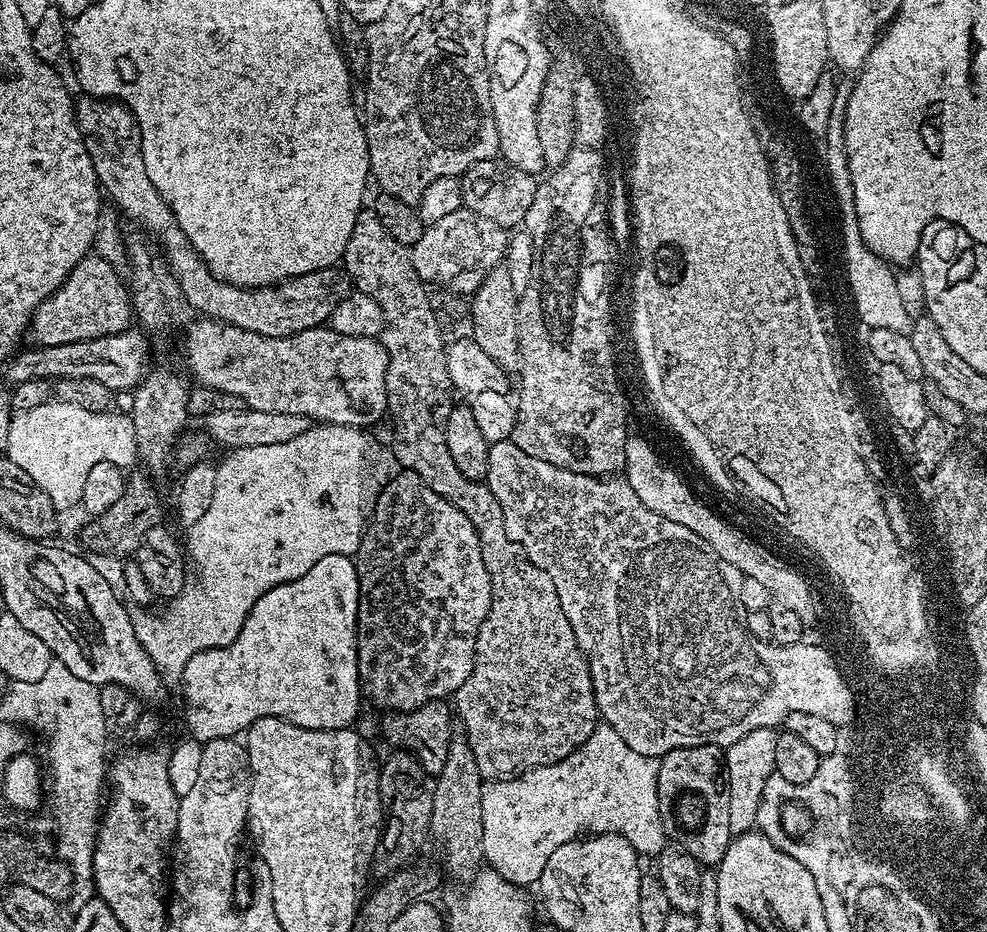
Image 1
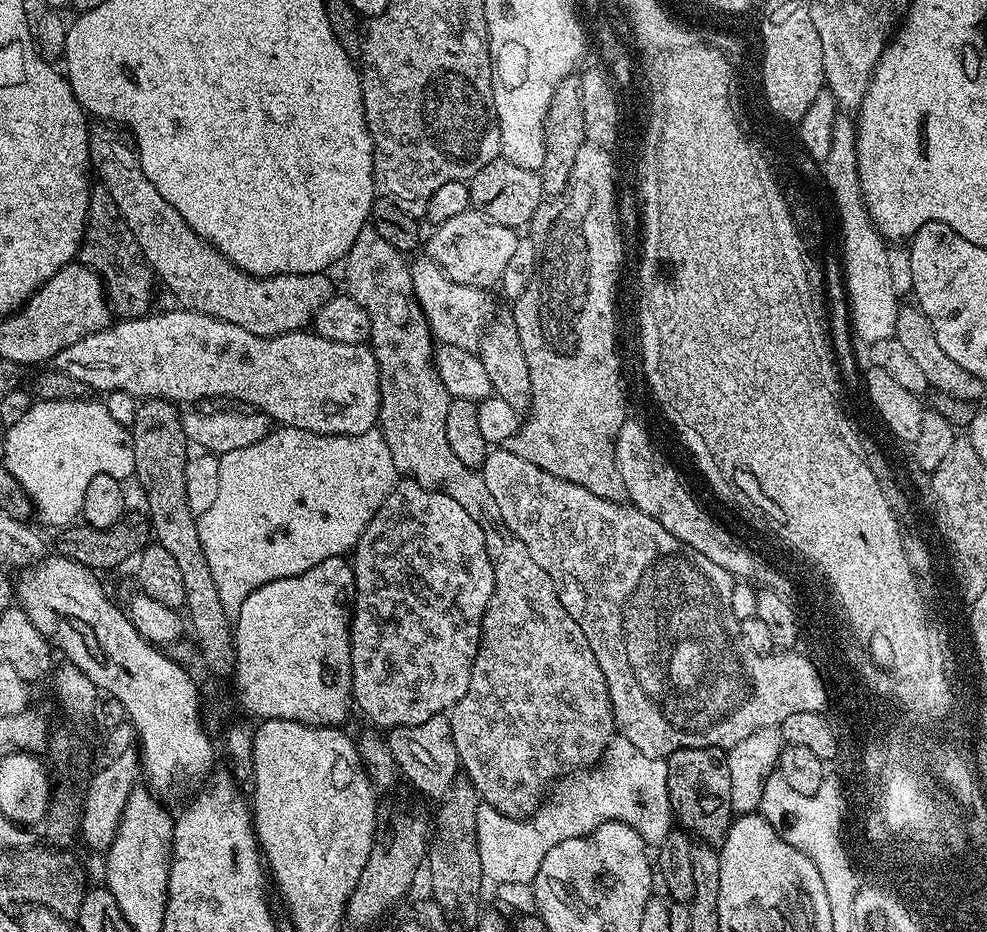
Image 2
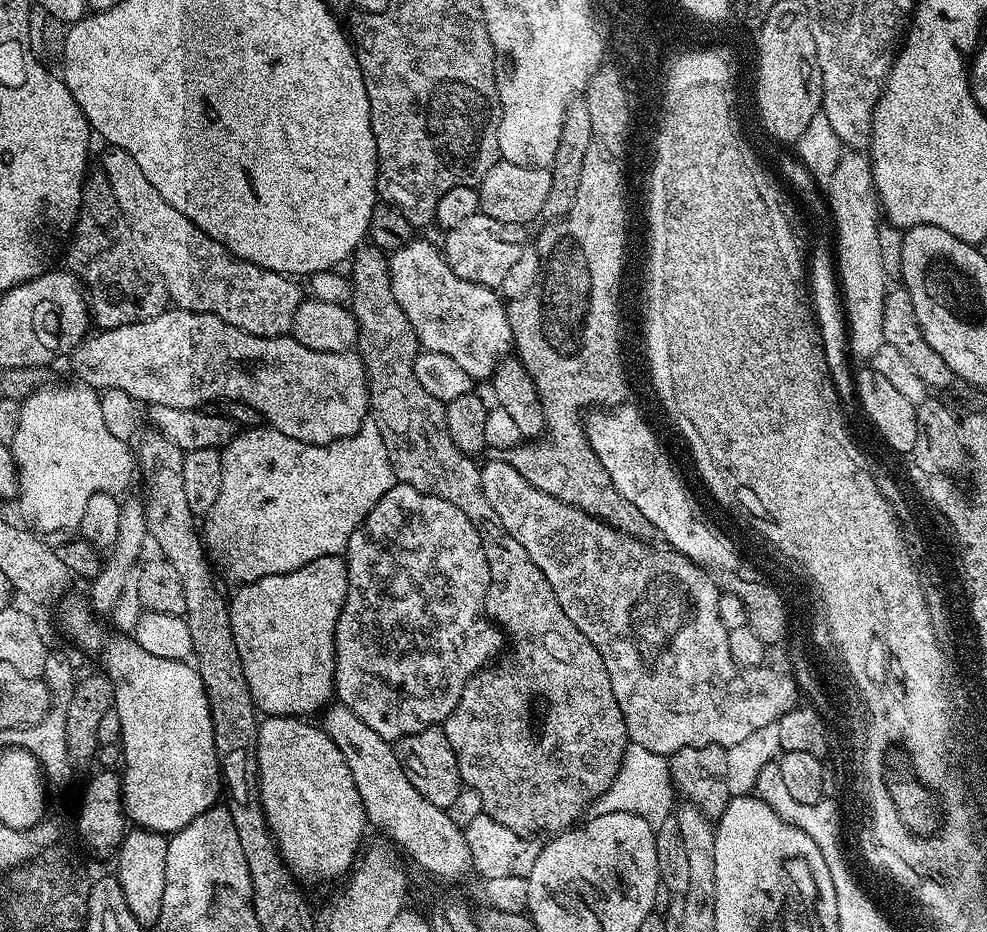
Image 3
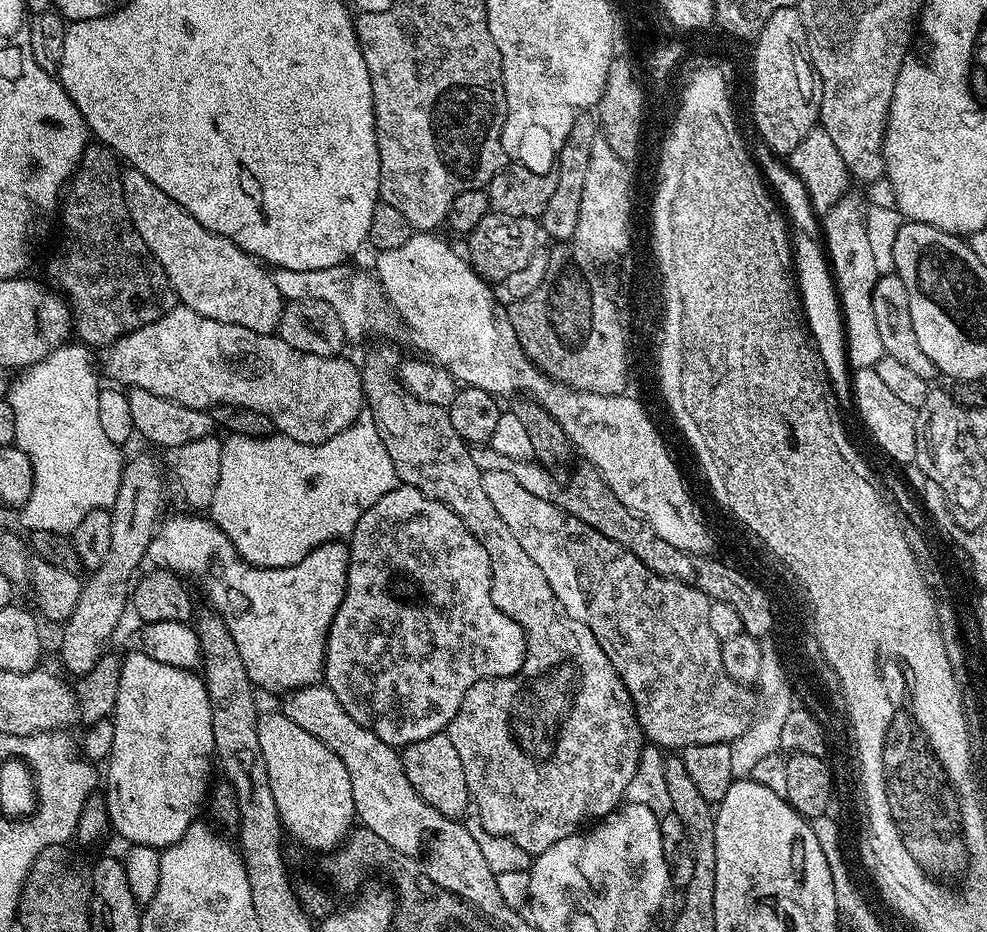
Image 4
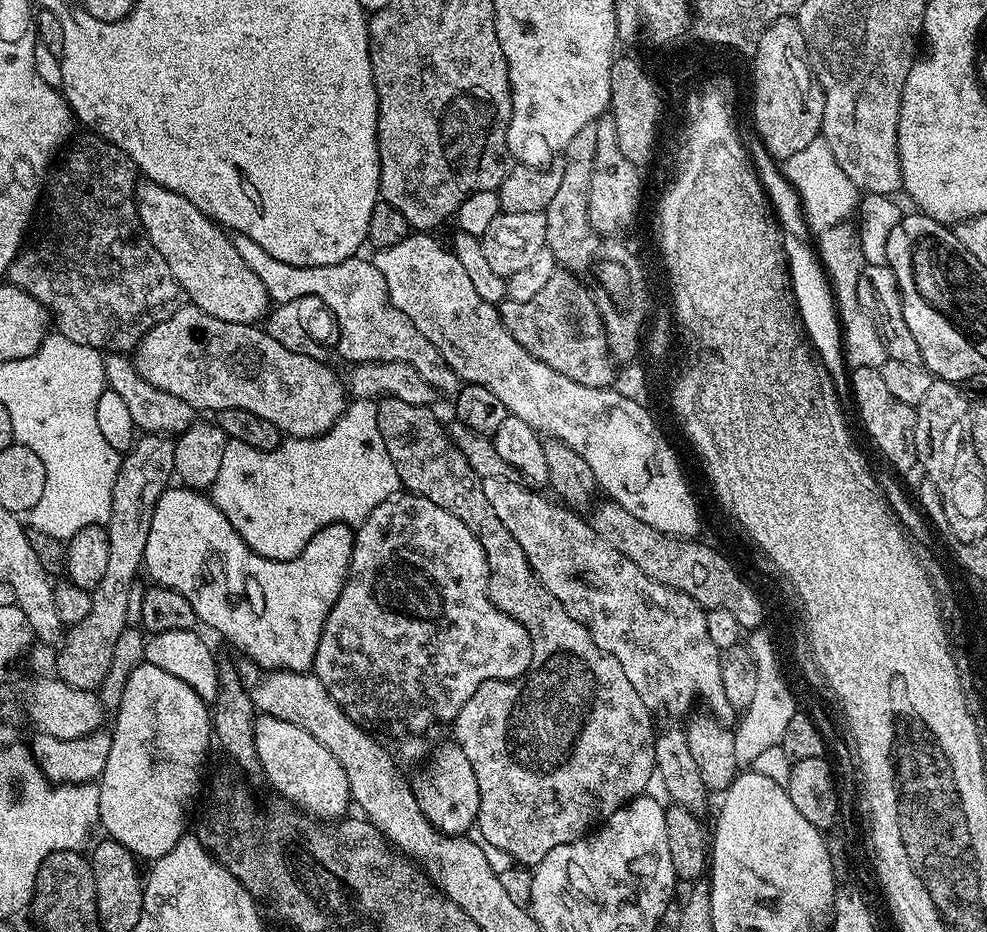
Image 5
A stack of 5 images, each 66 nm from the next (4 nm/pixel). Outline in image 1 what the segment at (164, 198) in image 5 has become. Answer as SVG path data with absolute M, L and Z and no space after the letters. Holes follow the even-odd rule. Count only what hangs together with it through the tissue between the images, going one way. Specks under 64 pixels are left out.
M87 94L81 95L75 105L76 125L84 136L84 145L90 154L90 162L94 162L94 174L101 189L107 199L109 196L117 204L115 207L125 217L128 215L138 227L145 228L140 230L158 245L178 278L178 286L182 286L182 294L186 294L193 313L270 338L293 336L331 321L340 300L346 299L353 291L347 272L335 267L323 268L310 274L293 276L291 280L271 288L239 288L225 284L208 269L194 246L190 246L190 238L182 234L182 226L178 226L170 206L166 206L158 190L154 190L154 182L150 182L150 174L146 174L146 162L140 153L140 133L132 113L119 102L101 100Z

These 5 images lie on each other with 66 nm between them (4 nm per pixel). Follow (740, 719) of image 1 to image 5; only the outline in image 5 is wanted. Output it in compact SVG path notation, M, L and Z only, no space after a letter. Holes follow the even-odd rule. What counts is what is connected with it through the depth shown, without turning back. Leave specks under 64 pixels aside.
M503 474L485 475L480 485L486 494L486 502L494 506L494 514L498 514L502 526L506 526L506 530L514 536L514 542L522 546L542 586L546 586L546 590L562 602L566 614L570 614L570 618L577 620L591 634L596 645L606 650L606 654L618 658L626 678L630 678L634 690L638 690L638 698L642 698L648 708L661 708L672 716L687 717L692 703L701 700L712 711L709 713L721 722L727 721L728 715L733 715L734 709L726 698L726 690L722 690L722 649L710 642L710 634L706 631L708 613L698 602L642 574L642 570L638 570L626 554L618 554L610 542L602 542L587 519L582 520L578 517L581 515L567 506L551 504L546 497L536 493L539 491L525 486L519 479L507 480Z

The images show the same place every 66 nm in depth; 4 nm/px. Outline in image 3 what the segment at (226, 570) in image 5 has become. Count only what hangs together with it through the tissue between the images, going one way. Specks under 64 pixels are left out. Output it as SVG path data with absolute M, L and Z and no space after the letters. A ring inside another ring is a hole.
M343 555L327 556L318 558L290 574L274 574L266 578L258 578L249 584L239 585L235 589L236 593L231 593L228 601L230 610L230 626L234 630L234 646L238 646L238 654L242 658L242 670L246 670L246 682L250 686L252 701L257 709L265 717L269 716L295 716L297 718L311 717L311 712L323 713L324 709L333 703L336 691L336 627L338 618L342 614L342 606L346 602L348 593L348 562Z

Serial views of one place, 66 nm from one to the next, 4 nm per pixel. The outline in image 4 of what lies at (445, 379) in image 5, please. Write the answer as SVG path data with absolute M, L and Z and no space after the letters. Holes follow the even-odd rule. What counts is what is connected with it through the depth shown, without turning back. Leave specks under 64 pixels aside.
M355 263L330 266L326 270L286 270L277 268L272 272L272 281L285 301L321 300L328 304L337 318L342 322L345 341L364 340L367 336L382 336L388 338L396 332L398 317L388 298L380 287L379 279L371 271L363 272L355 268Z

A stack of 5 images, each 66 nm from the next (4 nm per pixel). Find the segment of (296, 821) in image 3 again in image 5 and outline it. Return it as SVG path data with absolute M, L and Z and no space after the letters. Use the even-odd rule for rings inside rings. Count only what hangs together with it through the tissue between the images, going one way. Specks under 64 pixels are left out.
M263 714L257 715L253 728L263 779L272 783L277 797L320 822L335 822L347 813L344 811L350 808L350 793L346 770L342 770L338 758L334 758L314 734L306 734L306 730L294 726L294 722L282 722L282 718Z

